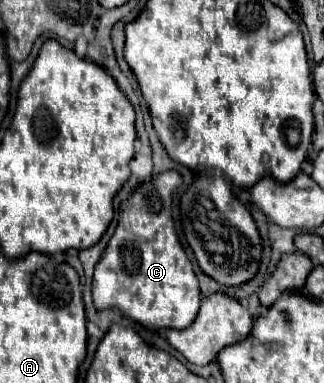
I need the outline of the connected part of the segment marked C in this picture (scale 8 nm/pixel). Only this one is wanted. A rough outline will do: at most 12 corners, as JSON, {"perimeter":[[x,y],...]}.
{"perimeter":[[177,171],[141,183],[95,269],[93,303],[187,329],[199,281],[175,233]]}

